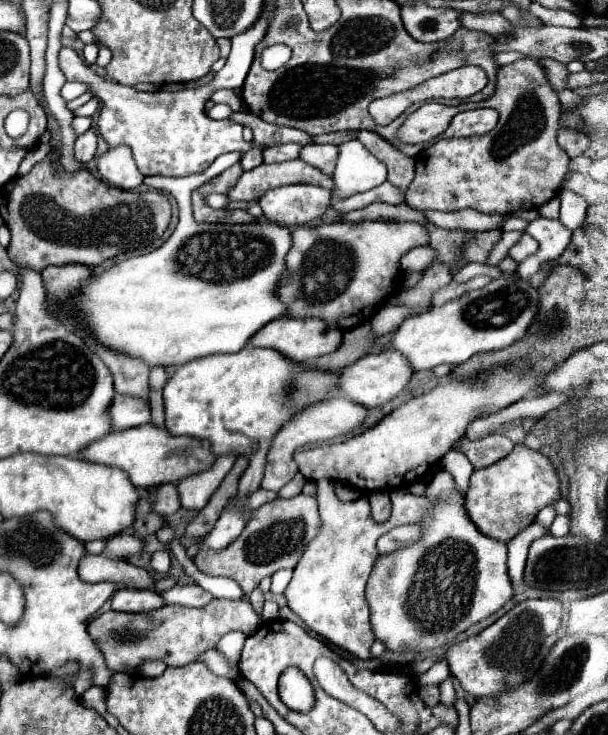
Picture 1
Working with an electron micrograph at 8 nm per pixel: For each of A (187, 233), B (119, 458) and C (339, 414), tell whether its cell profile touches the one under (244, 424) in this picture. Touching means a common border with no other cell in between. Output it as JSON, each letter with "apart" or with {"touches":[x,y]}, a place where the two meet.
{"A":{"touches":[209,355]},"B":{"touches":[191,437]},"C":{"touches":[280,428]}}

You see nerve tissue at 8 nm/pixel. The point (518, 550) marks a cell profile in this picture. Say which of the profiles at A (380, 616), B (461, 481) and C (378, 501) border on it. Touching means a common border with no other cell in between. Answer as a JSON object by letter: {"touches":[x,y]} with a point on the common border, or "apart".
{"A":{"touches":[507,564]},"B":"apart","C":"apart"}

